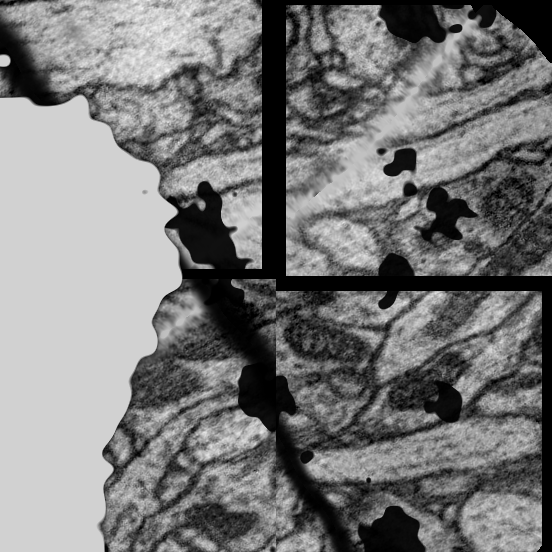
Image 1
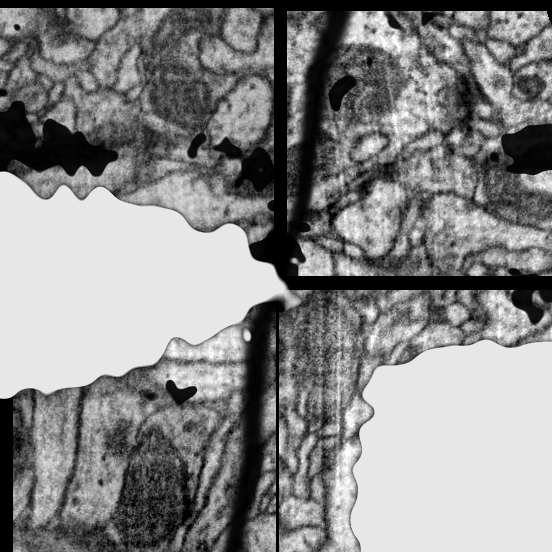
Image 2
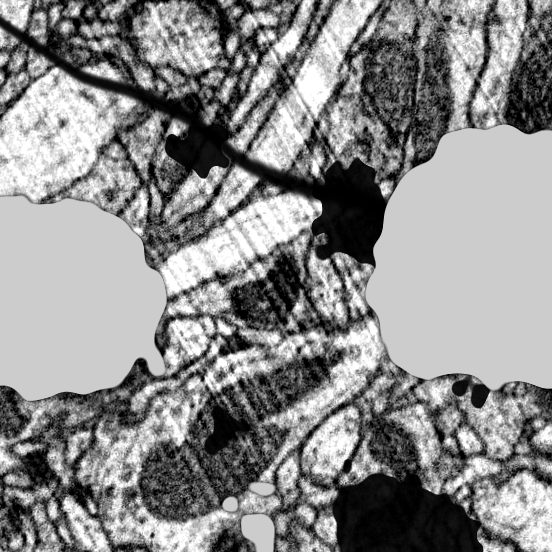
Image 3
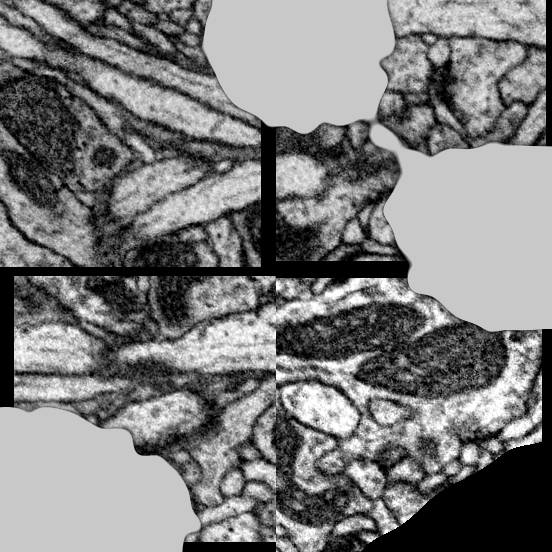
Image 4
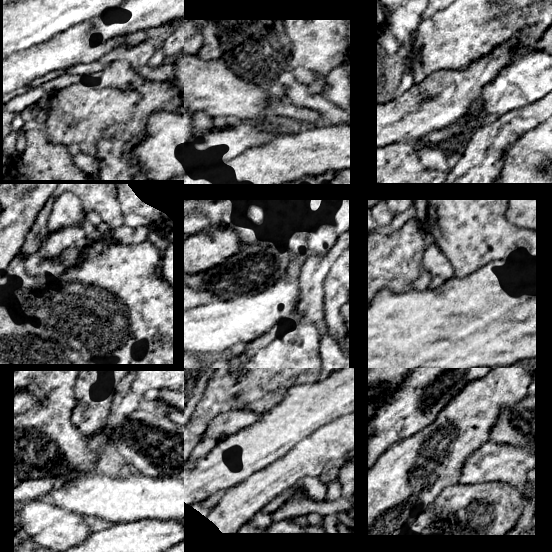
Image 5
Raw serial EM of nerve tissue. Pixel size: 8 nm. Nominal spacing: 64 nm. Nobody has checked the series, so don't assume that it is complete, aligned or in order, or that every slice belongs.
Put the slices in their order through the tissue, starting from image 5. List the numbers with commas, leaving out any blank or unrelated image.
5, 1, 3, 4, 2

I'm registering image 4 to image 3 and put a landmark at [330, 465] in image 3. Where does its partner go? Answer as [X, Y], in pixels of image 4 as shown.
[336, 426]

